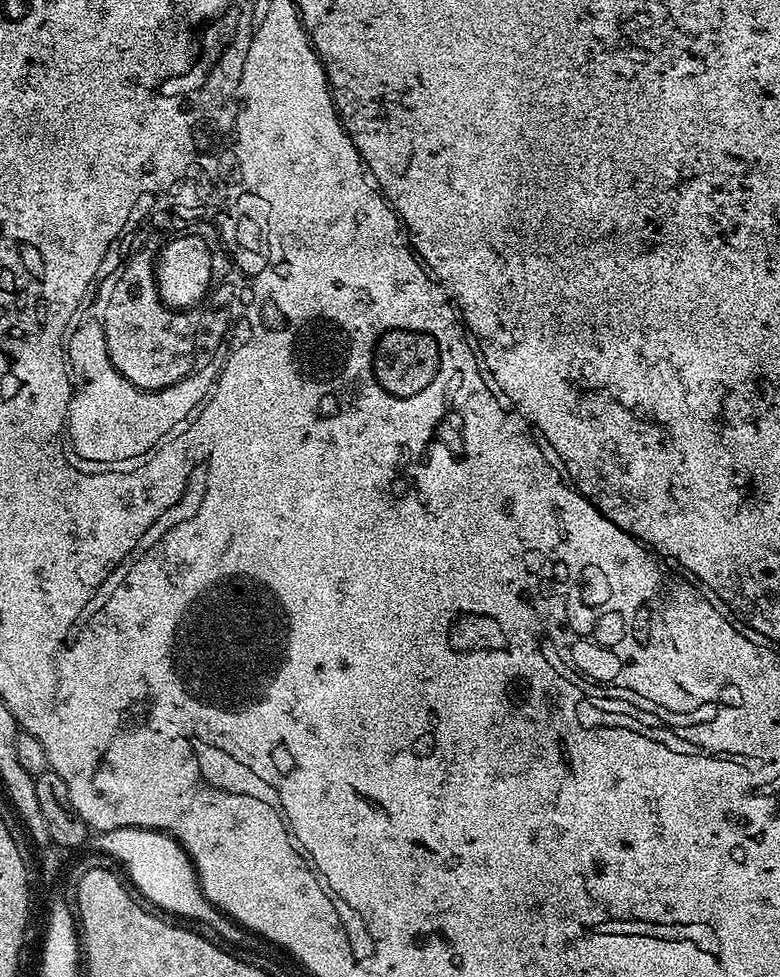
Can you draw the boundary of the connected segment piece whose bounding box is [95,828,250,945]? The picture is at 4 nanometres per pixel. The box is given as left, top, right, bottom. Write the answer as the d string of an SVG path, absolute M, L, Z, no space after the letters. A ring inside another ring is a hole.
M119 828L101 832L95 839L97 846L106 855L113 856L128 871L127 879L131 887L153 909L161 913L169 912L169 914L164 914L172 918L179 918L181 921L197 920L198 923L205 924L210 931L217 932L221 936L219 937L221 941L229 940L229 942L224 941L229 945L244 944L250 939L245 929L241 928L231 916L215 908L210 898L206 898L206 894L200 889L200 880L196 876L196 870L192 866L188 853L171 836L159 830L147 828ZM176 916L181 916L181 918Z

